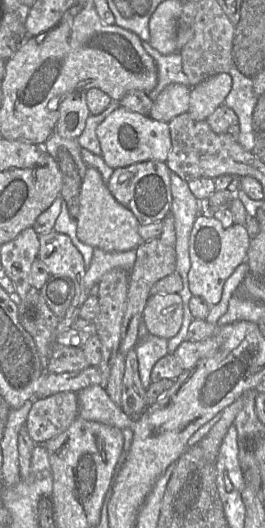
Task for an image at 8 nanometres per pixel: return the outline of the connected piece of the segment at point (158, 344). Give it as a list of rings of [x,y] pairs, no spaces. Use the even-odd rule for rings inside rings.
[[[149,334],[135,346],[141,383],[145,389],[151,384],[151,371],[154,365],[168,352],[168,340]]]

